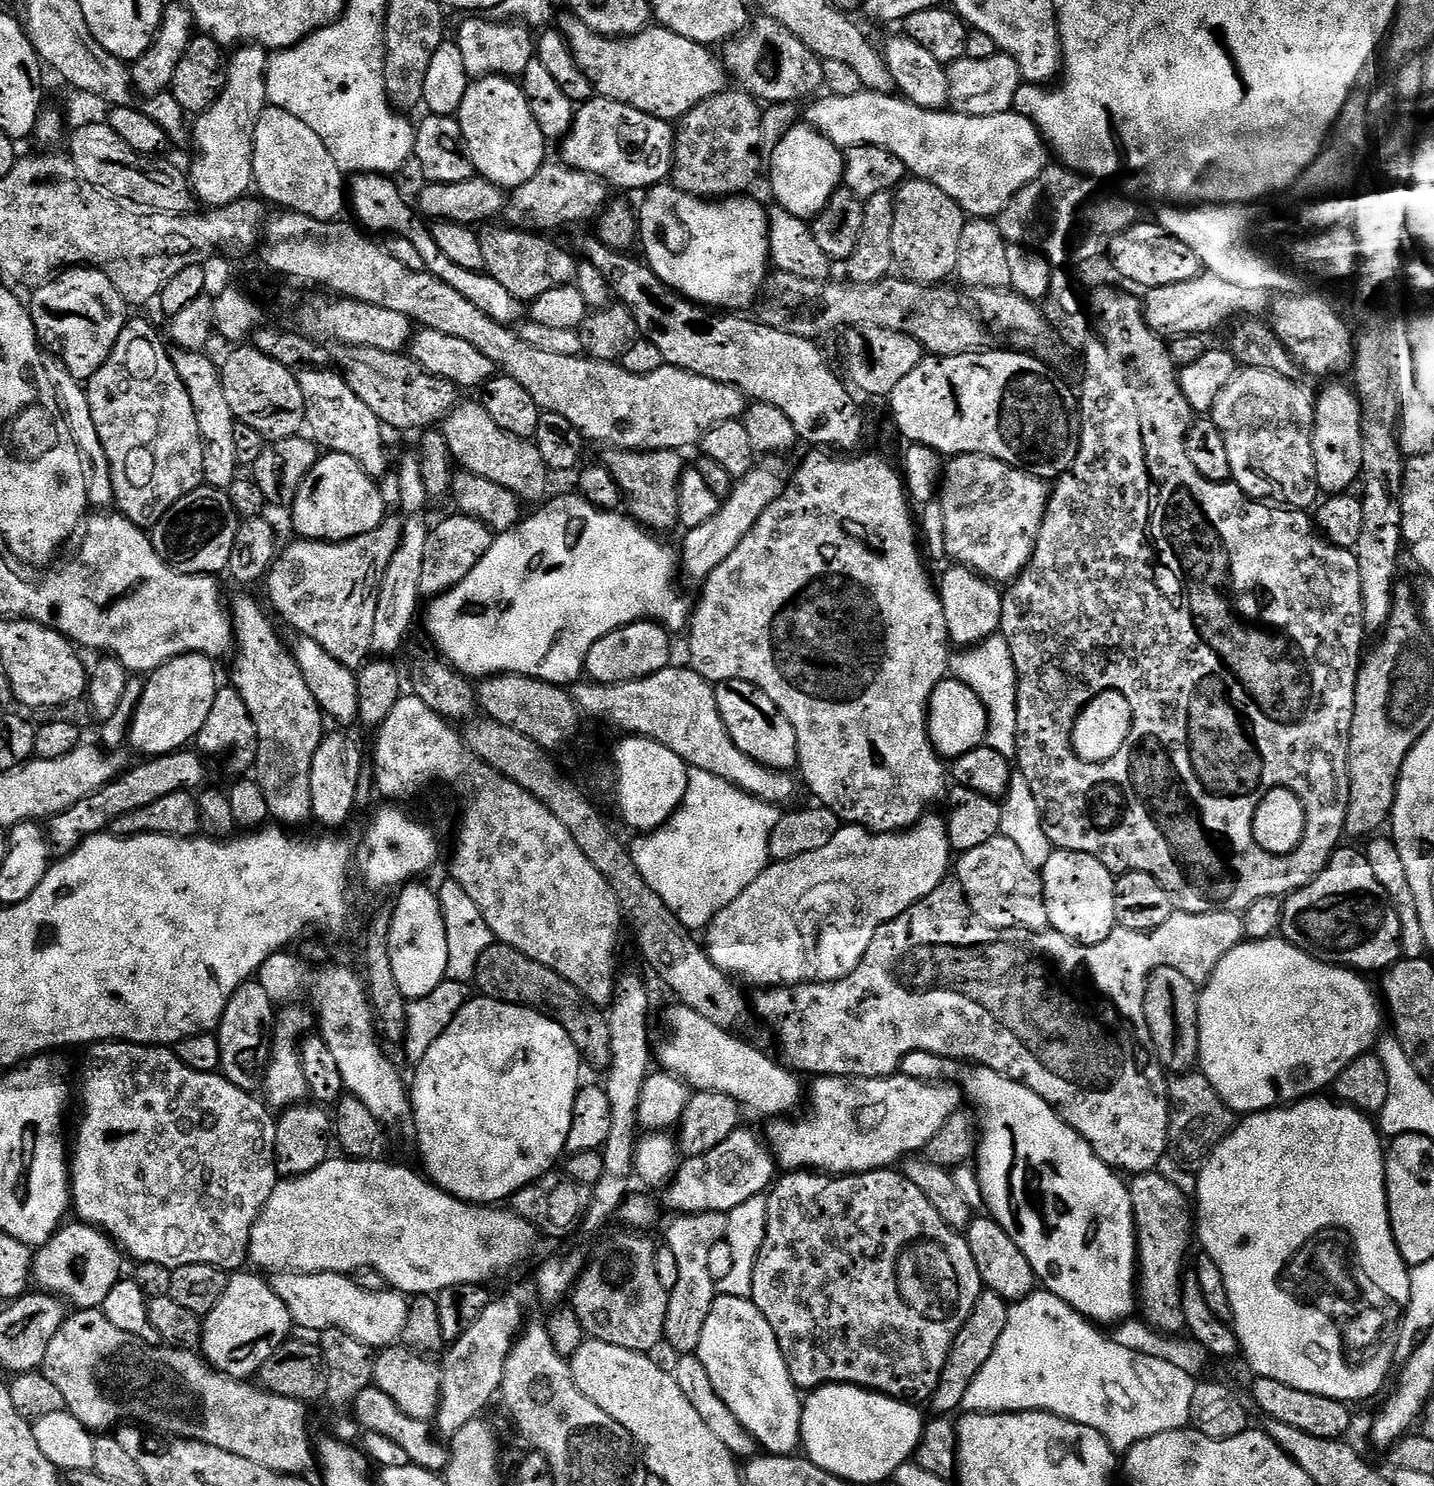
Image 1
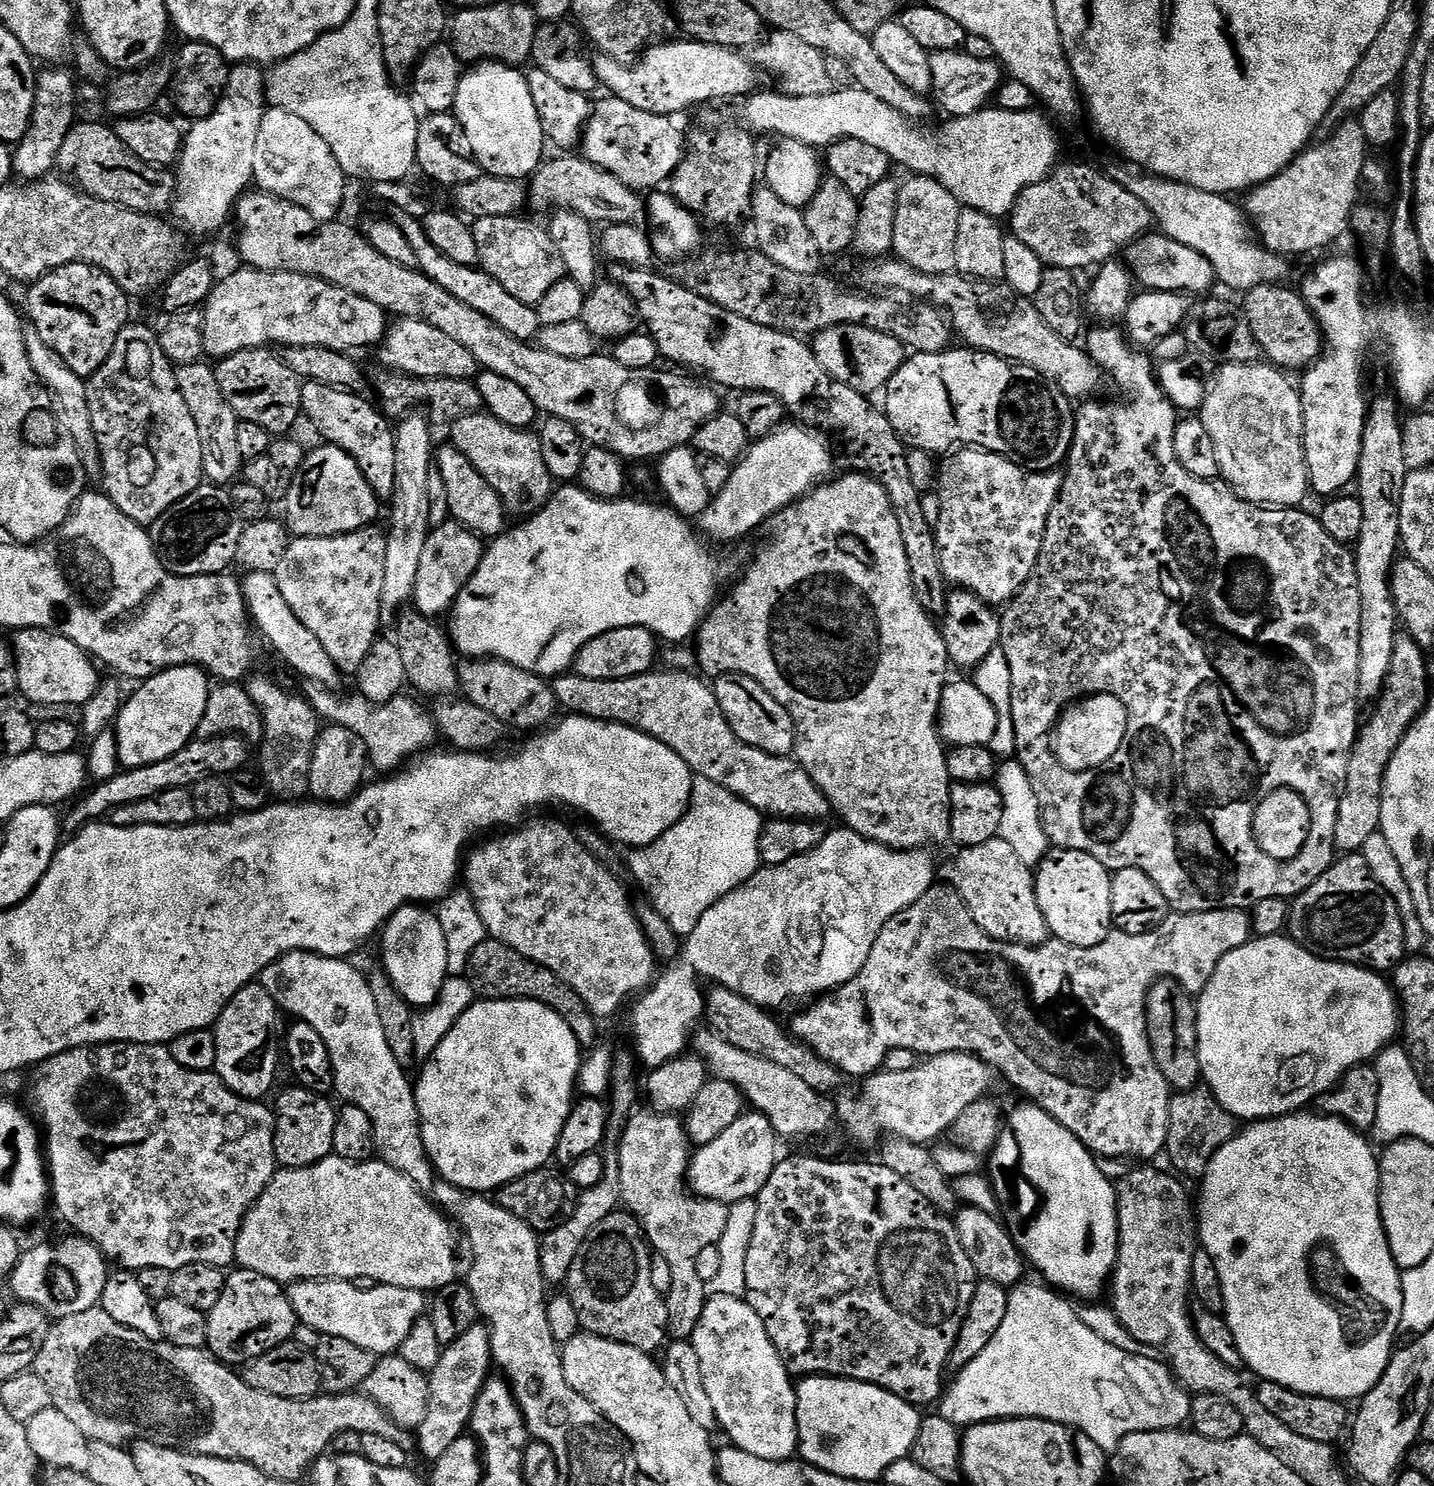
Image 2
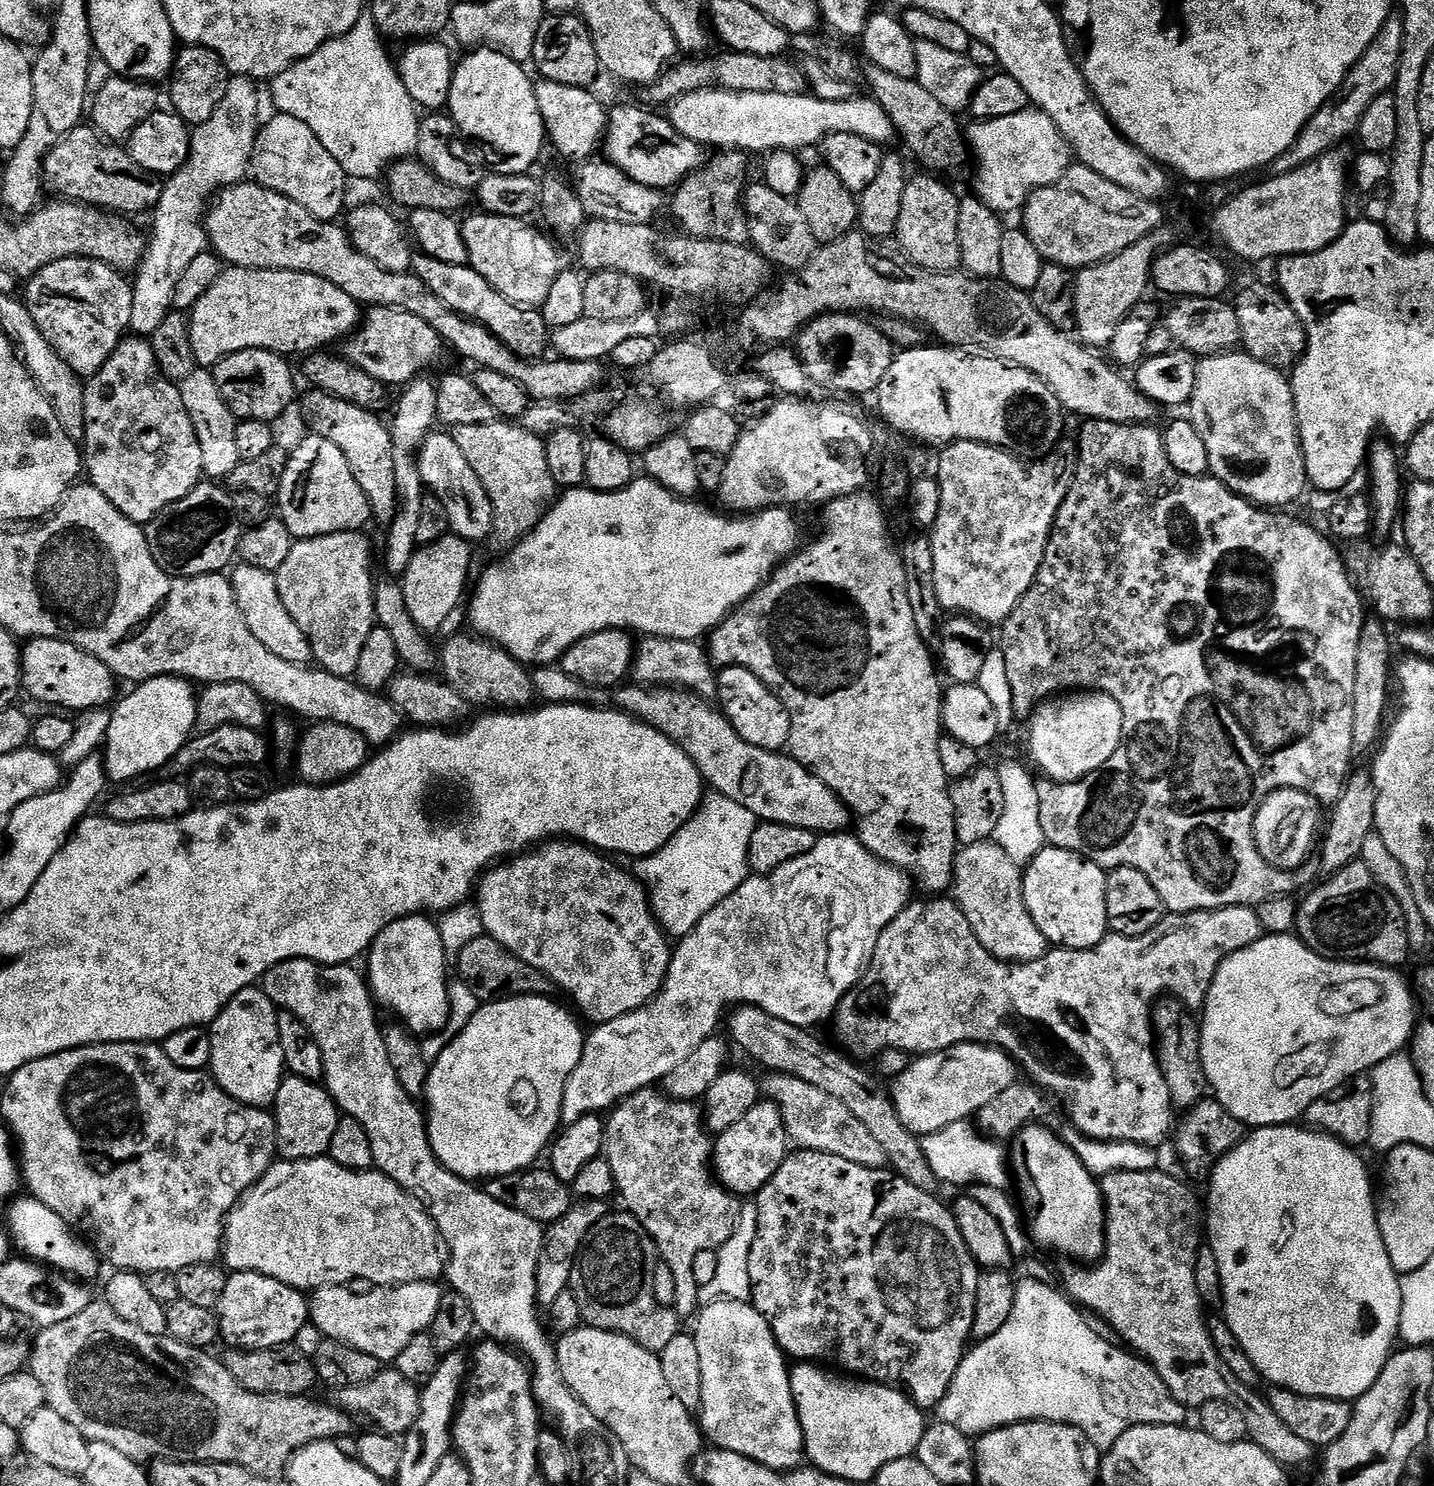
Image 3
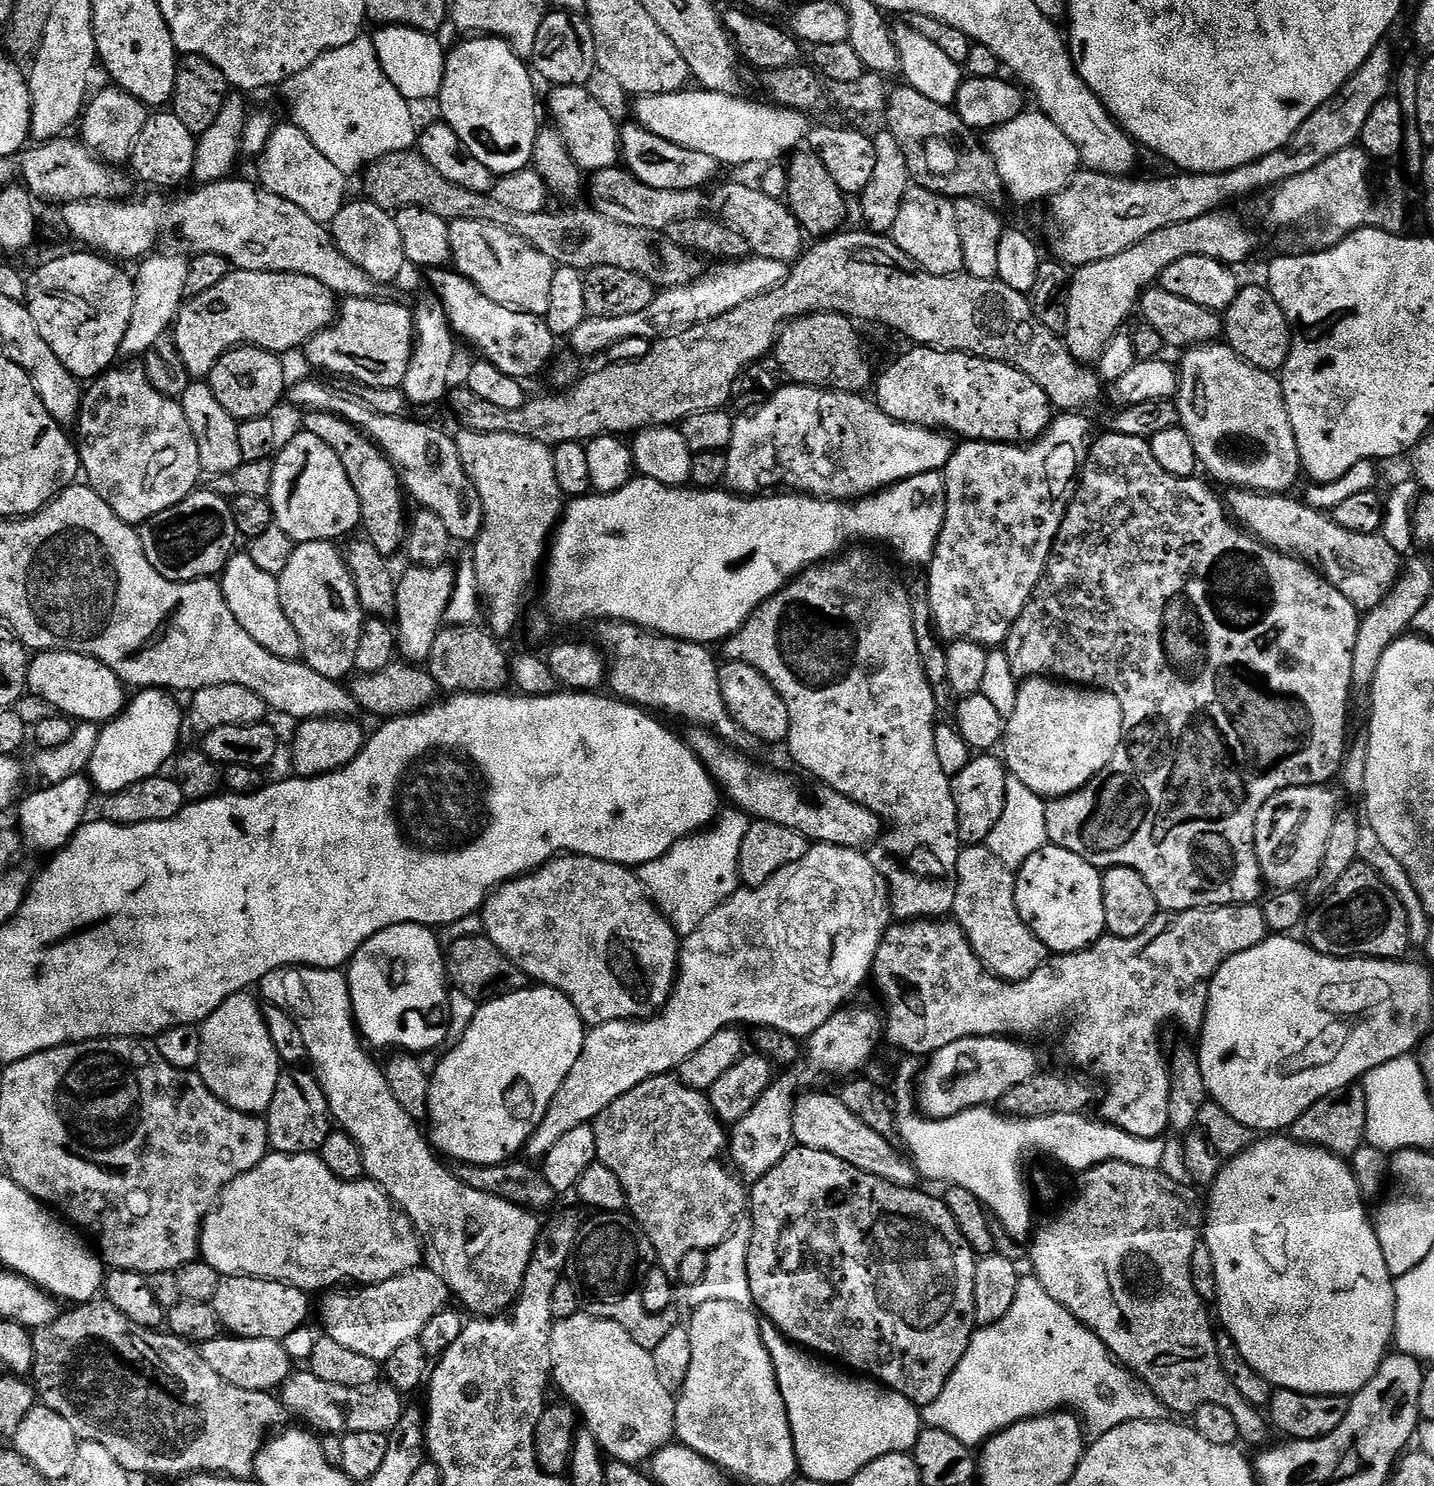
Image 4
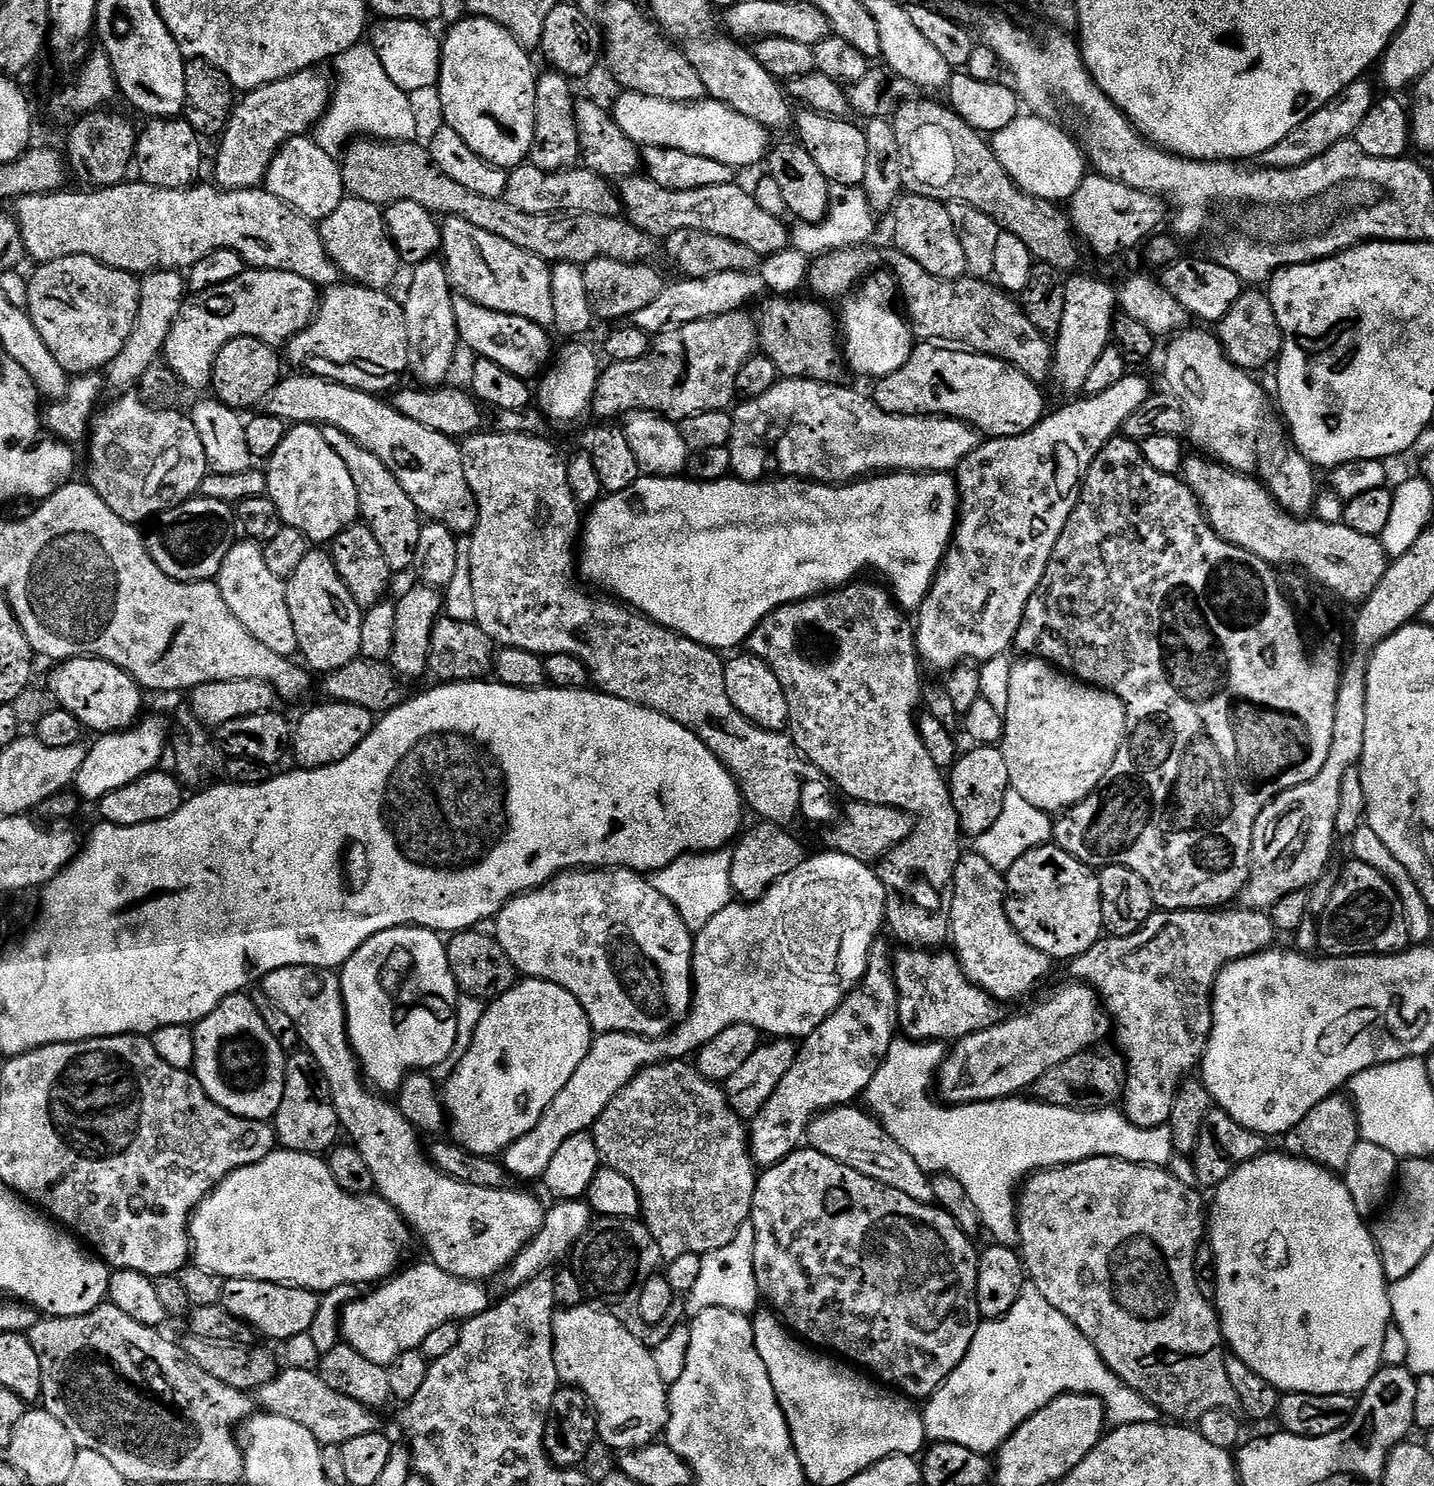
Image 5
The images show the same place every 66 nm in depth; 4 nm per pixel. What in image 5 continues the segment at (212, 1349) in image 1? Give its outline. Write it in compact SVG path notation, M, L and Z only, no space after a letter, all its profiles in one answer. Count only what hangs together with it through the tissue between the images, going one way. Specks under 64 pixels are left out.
M234 1278L224 1282L223 1305L234 1318L248 1324L257 1333L269 1336L272 1340L287 1342L307 1332L311 1328L314 1316L318 1313L321 1297L305 1288L290 1288L286 1284L275 1284L265 1280Z

